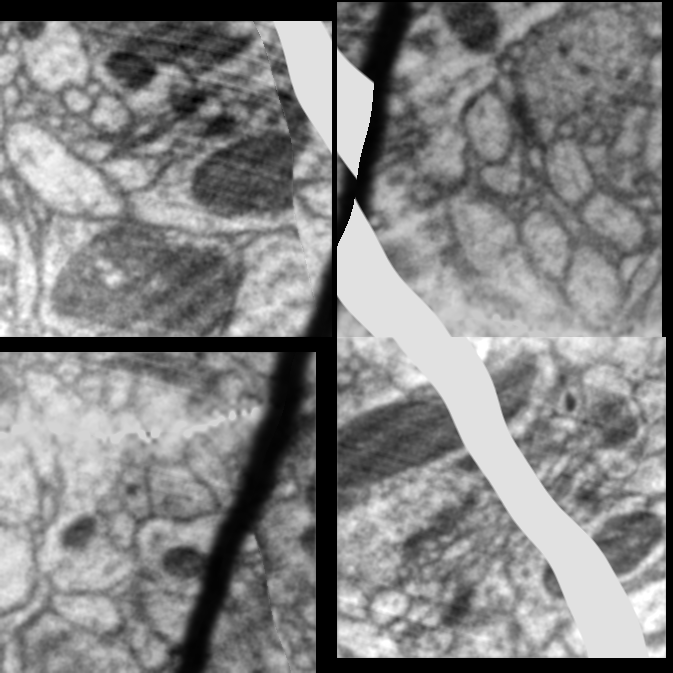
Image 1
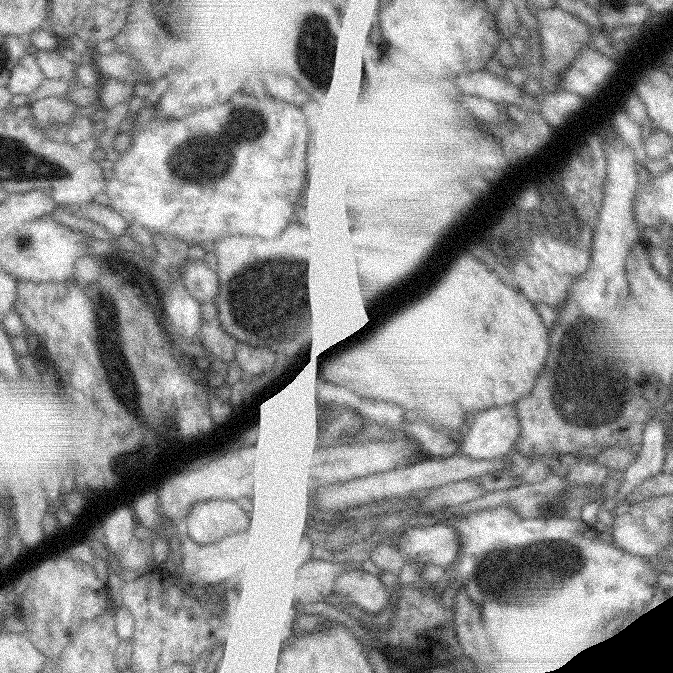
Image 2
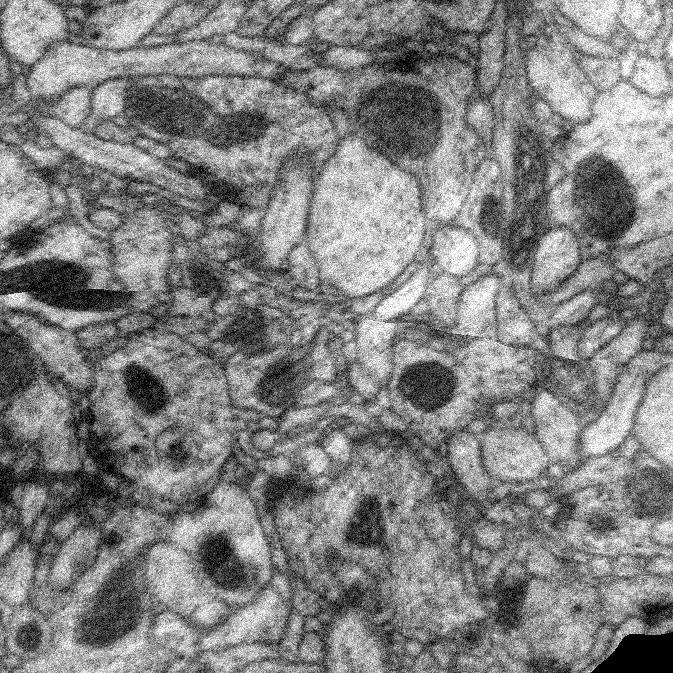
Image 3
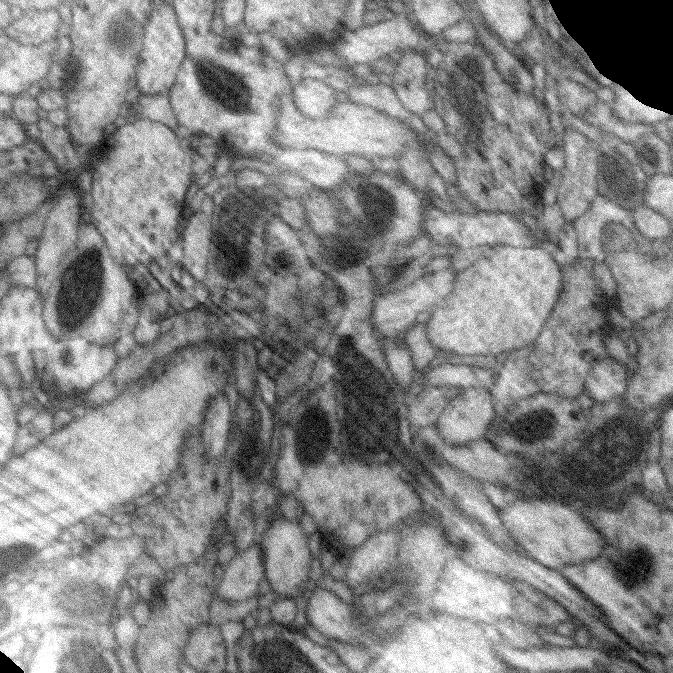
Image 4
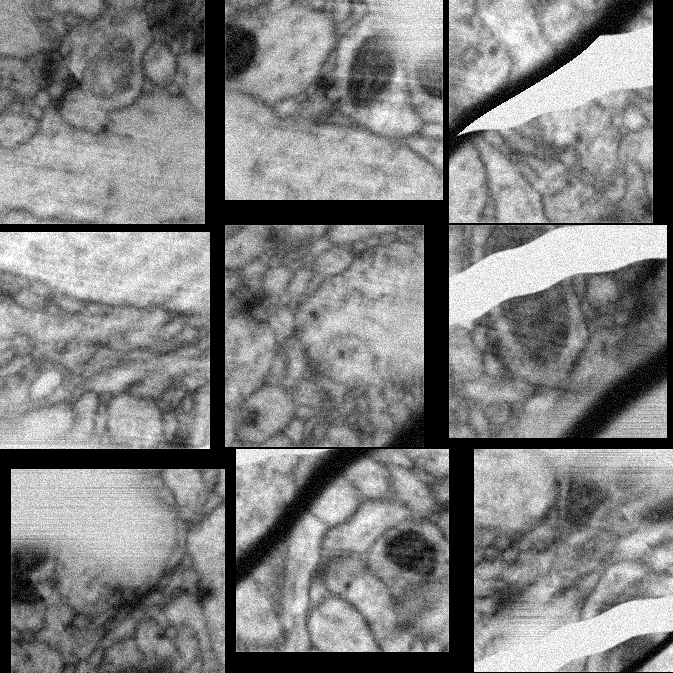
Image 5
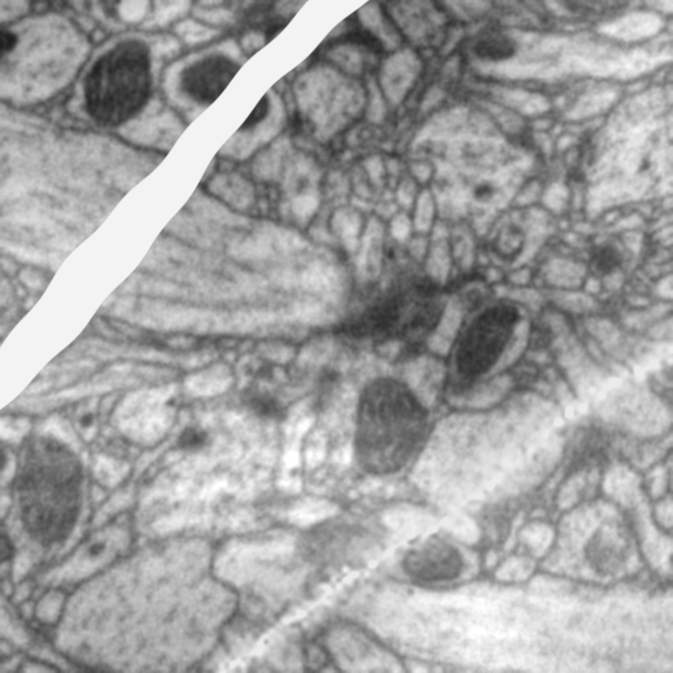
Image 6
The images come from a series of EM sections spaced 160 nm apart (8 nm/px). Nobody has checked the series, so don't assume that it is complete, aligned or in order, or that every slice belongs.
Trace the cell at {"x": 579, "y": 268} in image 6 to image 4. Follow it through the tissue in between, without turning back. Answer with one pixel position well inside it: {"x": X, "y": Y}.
{"x": 414, "y": 95}

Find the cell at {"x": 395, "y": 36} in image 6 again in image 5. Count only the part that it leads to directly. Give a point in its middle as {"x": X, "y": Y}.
{"x": 192, "y": 493}

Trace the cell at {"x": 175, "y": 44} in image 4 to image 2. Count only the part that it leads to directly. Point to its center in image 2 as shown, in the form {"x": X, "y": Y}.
{"x": 214, "y": 76}

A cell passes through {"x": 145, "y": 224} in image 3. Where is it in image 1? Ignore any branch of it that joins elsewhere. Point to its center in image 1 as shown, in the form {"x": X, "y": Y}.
{"x": 179, "y": 495}

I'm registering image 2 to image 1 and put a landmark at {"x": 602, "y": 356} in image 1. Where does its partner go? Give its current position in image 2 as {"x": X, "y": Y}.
{"x": 121, "y": 530}

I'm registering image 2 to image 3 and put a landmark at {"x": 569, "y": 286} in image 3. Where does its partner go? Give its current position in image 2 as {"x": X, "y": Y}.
{"x": 428, "y": 564}

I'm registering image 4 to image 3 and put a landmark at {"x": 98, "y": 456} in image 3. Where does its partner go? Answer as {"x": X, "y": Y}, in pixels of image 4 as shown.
{"x": 96, "y": 160}

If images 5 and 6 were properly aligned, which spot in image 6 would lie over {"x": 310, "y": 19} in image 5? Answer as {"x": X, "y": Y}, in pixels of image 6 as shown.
{"x": 52, "y": 30}

